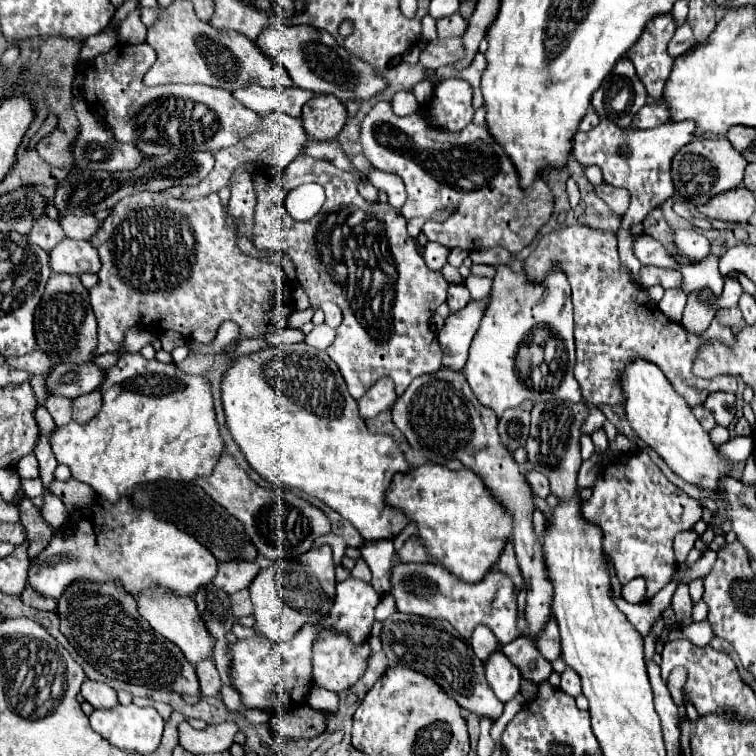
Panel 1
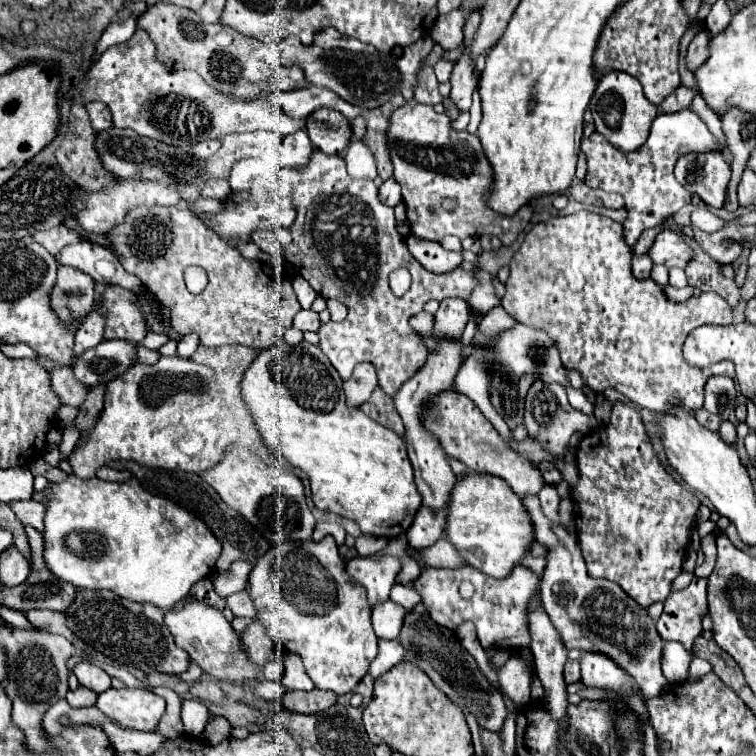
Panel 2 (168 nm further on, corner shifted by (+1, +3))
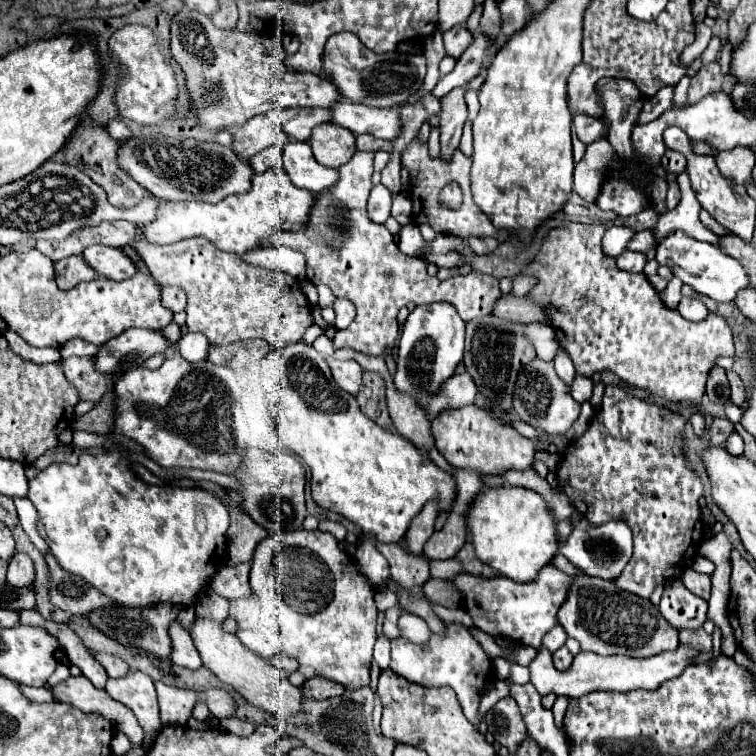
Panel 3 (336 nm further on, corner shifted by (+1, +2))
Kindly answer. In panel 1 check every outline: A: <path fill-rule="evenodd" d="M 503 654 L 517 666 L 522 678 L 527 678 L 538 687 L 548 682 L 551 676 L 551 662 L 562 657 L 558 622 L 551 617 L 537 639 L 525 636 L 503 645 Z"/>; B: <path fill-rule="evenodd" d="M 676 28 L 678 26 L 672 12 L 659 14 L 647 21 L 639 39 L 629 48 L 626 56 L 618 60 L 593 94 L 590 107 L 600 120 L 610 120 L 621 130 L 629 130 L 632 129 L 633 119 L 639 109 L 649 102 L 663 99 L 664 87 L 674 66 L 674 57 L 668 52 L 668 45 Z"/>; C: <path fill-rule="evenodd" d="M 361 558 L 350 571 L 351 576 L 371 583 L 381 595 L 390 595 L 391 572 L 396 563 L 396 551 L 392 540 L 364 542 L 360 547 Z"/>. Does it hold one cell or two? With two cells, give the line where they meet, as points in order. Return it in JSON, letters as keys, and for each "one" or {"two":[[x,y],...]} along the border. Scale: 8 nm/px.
{"A":{"two":[[534,639],[536,649],[550,663]]},"B":{"two":[[624,58],[633,65],[635,75],[646,91],[649,101]]},"C":{"two":[[361,556],[371,572],[372,578],[370,582]]}}

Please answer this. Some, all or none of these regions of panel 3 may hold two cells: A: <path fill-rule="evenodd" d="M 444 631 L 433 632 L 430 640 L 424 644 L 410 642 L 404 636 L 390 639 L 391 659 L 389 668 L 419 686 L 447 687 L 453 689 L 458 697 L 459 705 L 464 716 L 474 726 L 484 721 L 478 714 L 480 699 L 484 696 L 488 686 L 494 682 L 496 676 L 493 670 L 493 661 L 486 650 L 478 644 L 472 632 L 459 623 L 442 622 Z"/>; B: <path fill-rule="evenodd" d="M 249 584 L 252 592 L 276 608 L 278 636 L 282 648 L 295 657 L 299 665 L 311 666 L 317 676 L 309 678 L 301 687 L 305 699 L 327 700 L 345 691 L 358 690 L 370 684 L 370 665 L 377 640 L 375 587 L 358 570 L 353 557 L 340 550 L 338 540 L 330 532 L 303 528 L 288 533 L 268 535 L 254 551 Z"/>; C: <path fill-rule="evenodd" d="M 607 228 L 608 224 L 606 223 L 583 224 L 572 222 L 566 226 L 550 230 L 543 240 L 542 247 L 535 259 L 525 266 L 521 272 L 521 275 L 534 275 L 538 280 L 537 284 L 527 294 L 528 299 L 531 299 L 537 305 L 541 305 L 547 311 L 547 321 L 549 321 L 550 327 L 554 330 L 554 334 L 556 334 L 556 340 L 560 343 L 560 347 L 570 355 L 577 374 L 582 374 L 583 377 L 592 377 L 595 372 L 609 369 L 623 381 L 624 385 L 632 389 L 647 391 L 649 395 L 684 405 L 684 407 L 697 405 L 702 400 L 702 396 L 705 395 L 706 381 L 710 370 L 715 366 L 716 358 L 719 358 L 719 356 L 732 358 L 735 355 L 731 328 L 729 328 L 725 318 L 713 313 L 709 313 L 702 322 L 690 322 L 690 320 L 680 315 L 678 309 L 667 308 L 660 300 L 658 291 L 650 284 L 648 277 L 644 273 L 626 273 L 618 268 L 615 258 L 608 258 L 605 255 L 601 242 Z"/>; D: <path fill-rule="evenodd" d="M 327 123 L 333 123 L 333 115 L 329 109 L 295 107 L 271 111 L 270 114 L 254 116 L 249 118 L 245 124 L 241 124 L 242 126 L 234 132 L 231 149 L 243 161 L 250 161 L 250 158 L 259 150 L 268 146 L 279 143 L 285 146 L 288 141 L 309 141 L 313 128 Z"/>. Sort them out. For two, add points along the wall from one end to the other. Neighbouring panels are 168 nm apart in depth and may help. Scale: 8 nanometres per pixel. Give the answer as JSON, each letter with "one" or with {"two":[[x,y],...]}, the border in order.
{"A":"one","B":{"two":[[317,675],[333,680],[347,690]]},"C":"one","D":{"two":[[270,114],[285,129],[289,140]]}}

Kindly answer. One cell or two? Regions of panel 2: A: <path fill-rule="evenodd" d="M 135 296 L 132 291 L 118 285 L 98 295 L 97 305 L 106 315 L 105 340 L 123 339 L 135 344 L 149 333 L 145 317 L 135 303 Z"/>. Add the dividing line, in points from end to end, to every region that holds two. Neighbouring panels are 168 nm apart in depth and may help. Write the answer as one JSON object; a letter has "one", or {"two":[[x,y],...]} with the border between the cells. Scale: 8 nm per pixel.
{"A":"one"}

